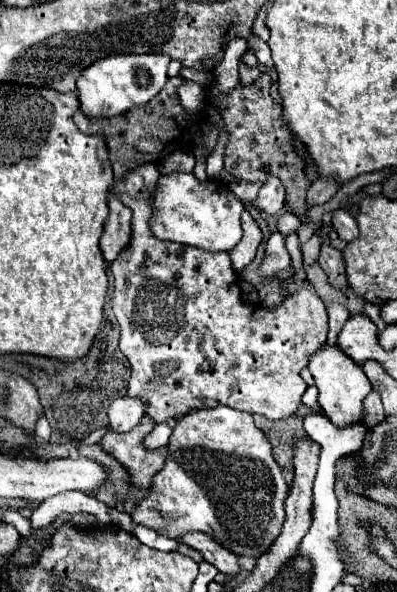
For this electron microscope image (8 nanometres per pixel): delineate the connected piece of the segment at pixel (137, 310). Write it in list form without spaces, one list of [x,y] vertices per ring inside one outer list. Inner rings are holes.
[[[143,164],[139,168],[133,168],[127,178],[123,182],[115,182],[113,190],[121,196],[123,204],[127,204],[133,210],[133,220],[131,220],[131,242],[121,250],[119,258],[113,262],[111,272],[113,272],[113,292],[111,292],[111,302],[113,302],[113,312],[115,318],[119,322],[121,328],[121,340],[119,340],[119,348],[121,352],[127,356],[129,364],[131,364],[131,380],[129,380],[129,388],[127,388],[127,396],[139,396],[147,402],[147,414],[155,420],[155,422],[167,422],[169,418],[183,418],[187,412],[191,410],[207,410],[207,408],[215,408],[215,406],[229,406],[235,410],[245,410],[251,414],[261,414],[269,420],[285,420],[291,416],[291,406],[299,406],[301,404],[301,396],[307,390],[307,384],[303,382],[303,378],[299,376],[299,372],[307,366],[309,356],[327,340],[327,332],[329,332],[329,318],[327,318],[327,310],[323,300],[319,298],[319,294],[315,292],[315,288],[311,286],[311,282],[303,282],[301,288],[289,296],[283,304],[279,304],[273,310],[265,310],[260,304],[247,304],[241,297],[241,290],[238,275],[233,272],[231,262],[229,262],[229,254],[227,252],[219,252],[219,254],[207,254],[205,250],[193,248],[193,246],[185,246],[185,244],[175,244],[175,242],[163,242],[159,238],[155,238],[151,234],[151,218],[153,218],[153,194],[159,186],[159,176],[161,172],[157,170],[155,164]]]

